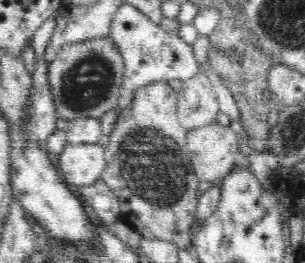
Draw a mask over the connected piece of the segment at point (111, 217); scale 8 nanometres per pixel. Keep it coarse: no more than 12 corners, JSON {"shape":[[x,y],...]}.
{"shape":[[102,180],[78,187],[83,204],[105,226],[119,221],[120,202]]}

